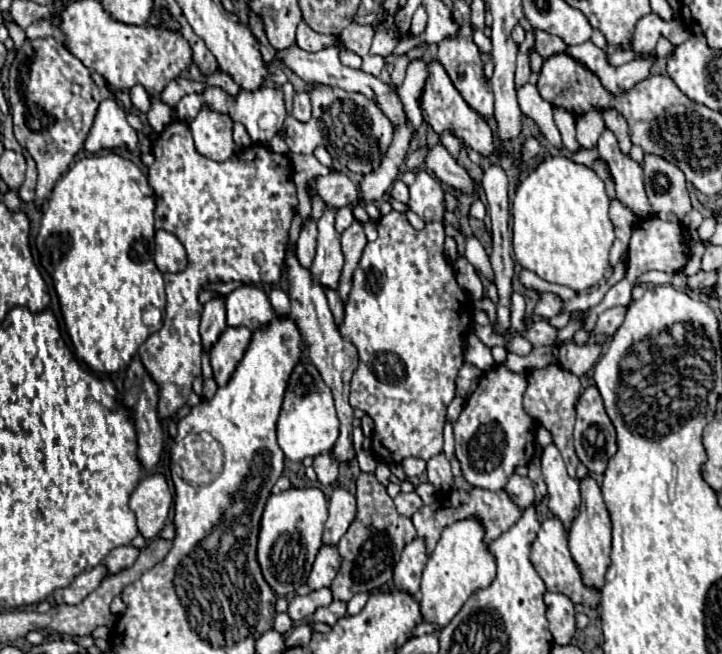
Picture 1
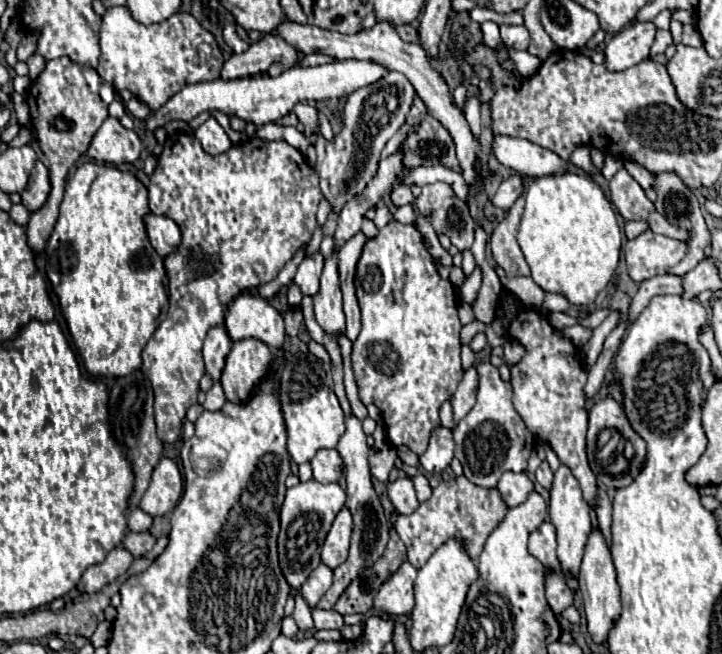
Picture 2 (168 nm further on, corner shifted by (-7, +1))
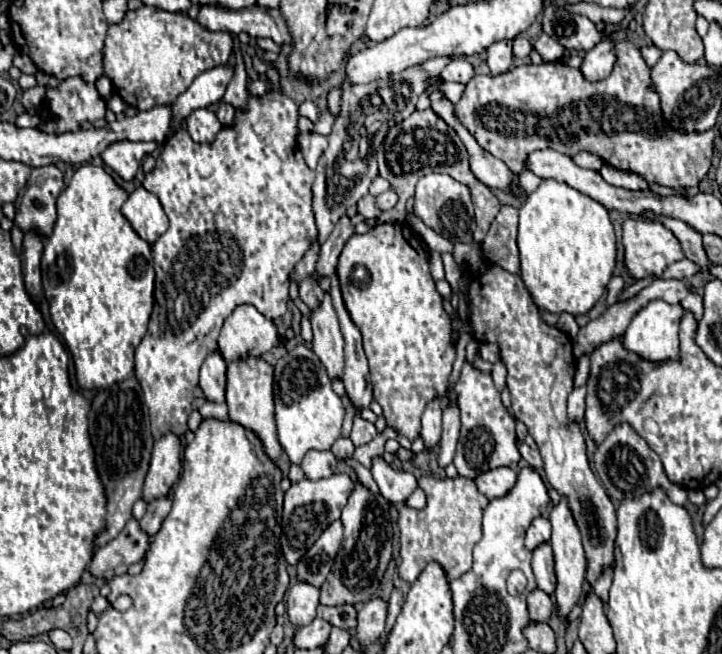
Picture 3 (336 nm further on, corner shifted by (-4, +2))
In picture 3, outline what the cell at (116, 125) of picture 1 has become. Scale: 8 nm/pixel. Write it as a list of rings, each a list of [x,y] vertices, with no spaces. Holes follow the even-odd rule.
[[[114,142],[100,156],[122,178],[132,180],[142,164],[140,158],[151,154],[158,147],[156,142]]]

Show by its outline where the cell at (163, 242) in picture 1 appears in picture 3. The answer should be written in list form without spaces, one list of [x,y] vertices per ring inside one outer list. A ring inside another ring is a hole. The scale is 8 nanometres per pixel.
[[[142,186],[128,194],[128,200],[122,206],[122,214],[132,224],[136,234],[148,244],[154,244],[156,238],[168,230],[168,218],[160,200]]]

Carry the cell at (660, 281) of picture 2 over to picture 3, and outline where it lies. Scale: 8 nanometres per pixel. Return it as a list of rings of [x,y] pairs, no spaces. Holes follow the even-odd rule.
[[[576,388],[568,396],[568,418],[582,424],[584,420],[584,406],[586,406],[586,388]]]

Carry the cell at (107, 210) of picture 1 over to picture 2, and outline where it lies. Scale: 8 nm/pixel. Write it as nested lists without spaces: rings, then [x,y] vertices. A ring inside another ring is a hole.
[[[85,161],[77,171],[75,175],[67,181],[67,187],[65,187],[65,197],[61,201],[61,207],[59,207],[59,219],[55,223],[55,229],[47,241],[47,247],[45,247],[45,253],[47,253],[47,277],[53,285],[53,291],[57,293],[59,297],[59,303],[61,303],[61,311],[65,315],[65,321],[67,321],[67,327],[69,327],[69,333],[73,337],[73,343],[87,367],[87,371],[91,375],[103,375],[103,377],[125,377],[129,373],[133,373],[135,369],[141,367],[141,353],[147,345],[147,341],[151,339],[151,335],[155,333],[155,329],[165,321],[167,317],[167,309],[169,309],[169,279],[167,279],[167,271],[165,271],[165,263],[163,259],[157,255],[157,251],[153,249],[153,245],[149,243],[149,237],[147,237],[147,229],[145,229],[145,217],[149,215],[149,207],[147,207],[147,187],[129,171],[121,171],[117,169],[115,165],[105,165],[105,163],[93,163],[93,161]]]

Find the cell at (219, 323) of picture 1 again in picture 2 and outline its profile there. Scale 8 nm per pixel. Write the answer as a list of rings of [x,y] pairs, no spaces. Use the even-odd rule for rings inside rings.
[[[223,325],[211,327],[203,343],[203,359],[205,359],[207,375],[211,375],[215,381],[219,381],[229,349],[231,349],[231,337],[227,329]]]

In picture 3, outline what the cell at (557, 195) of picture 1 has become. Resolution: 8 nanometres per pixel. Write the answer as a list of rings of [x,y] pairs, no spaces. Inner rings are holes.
[[[544,180],[520,206],[520,276],[538,306],[552,314],[586,314],[604,294],[616,266],[616,234],[608,210],[564,182]]]

